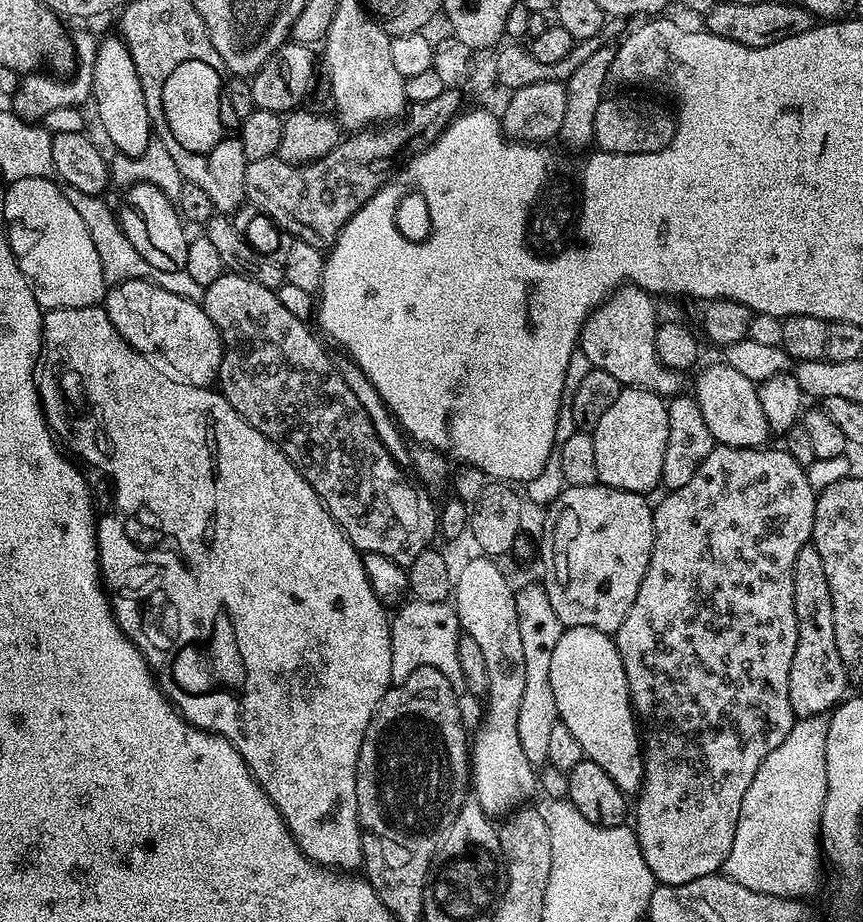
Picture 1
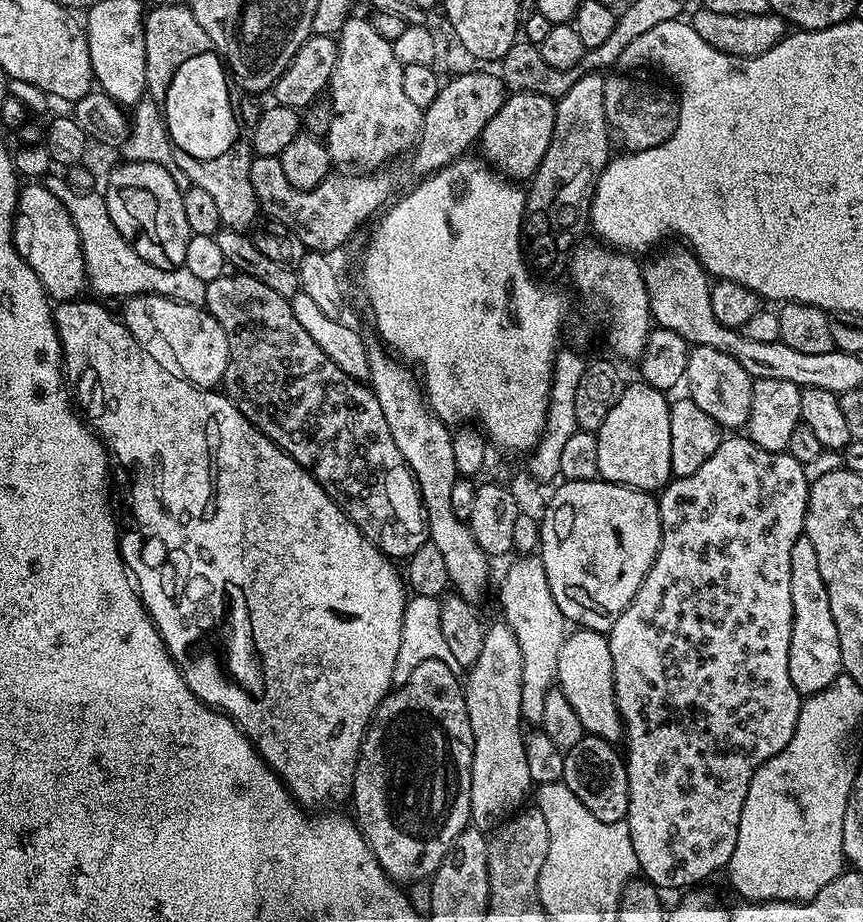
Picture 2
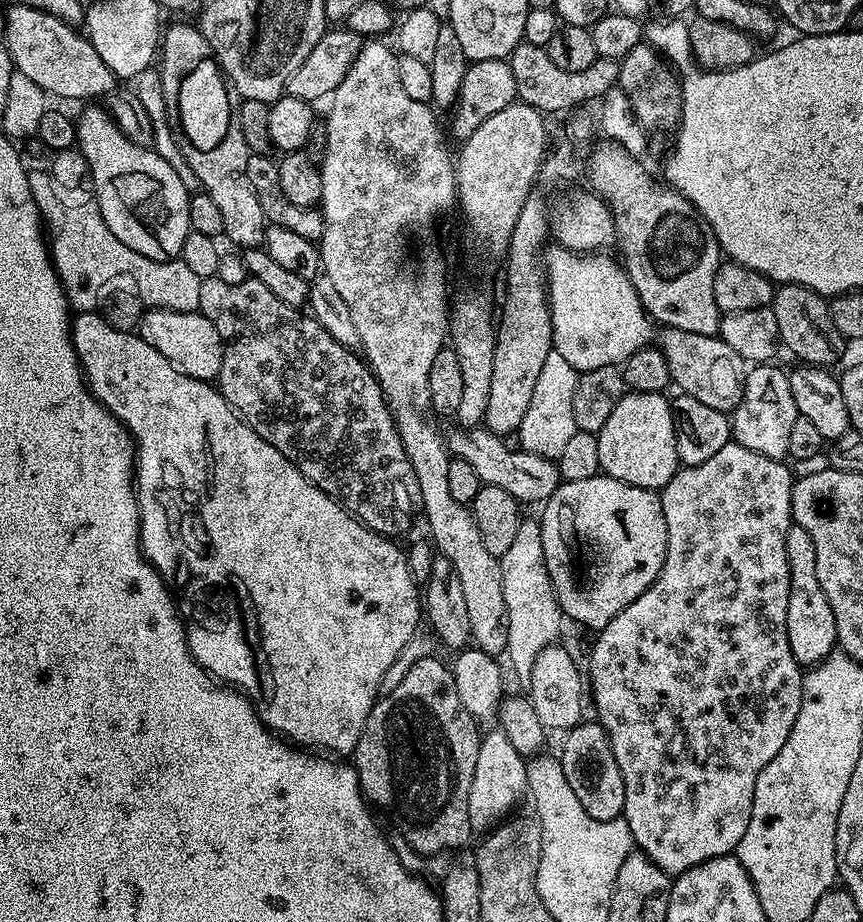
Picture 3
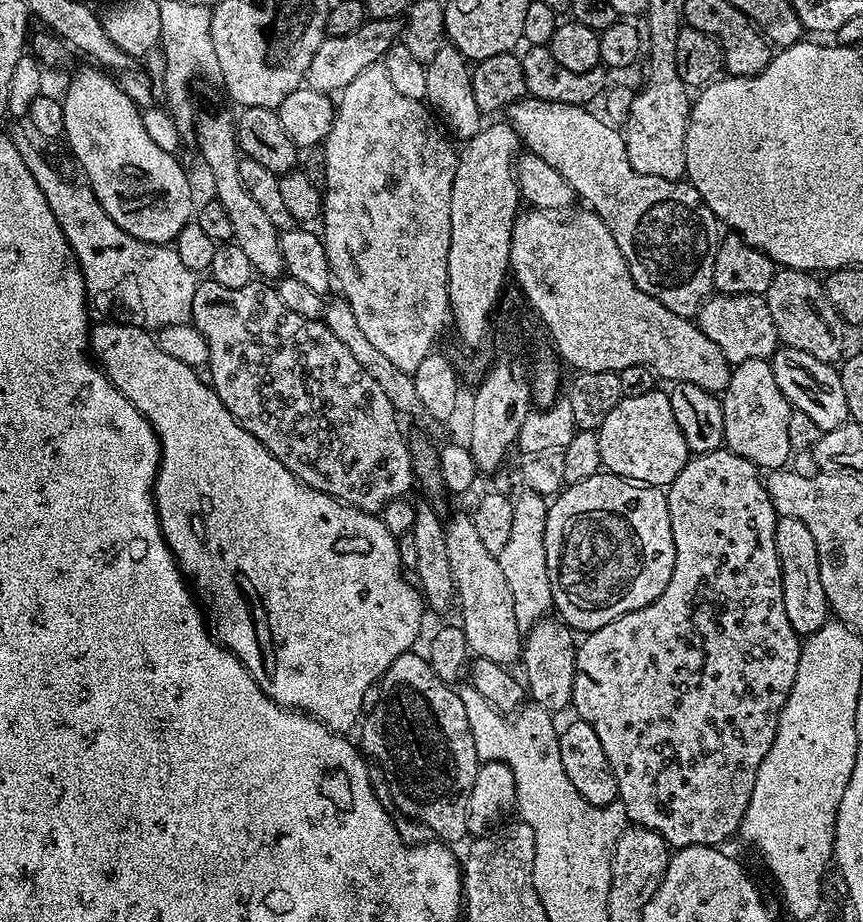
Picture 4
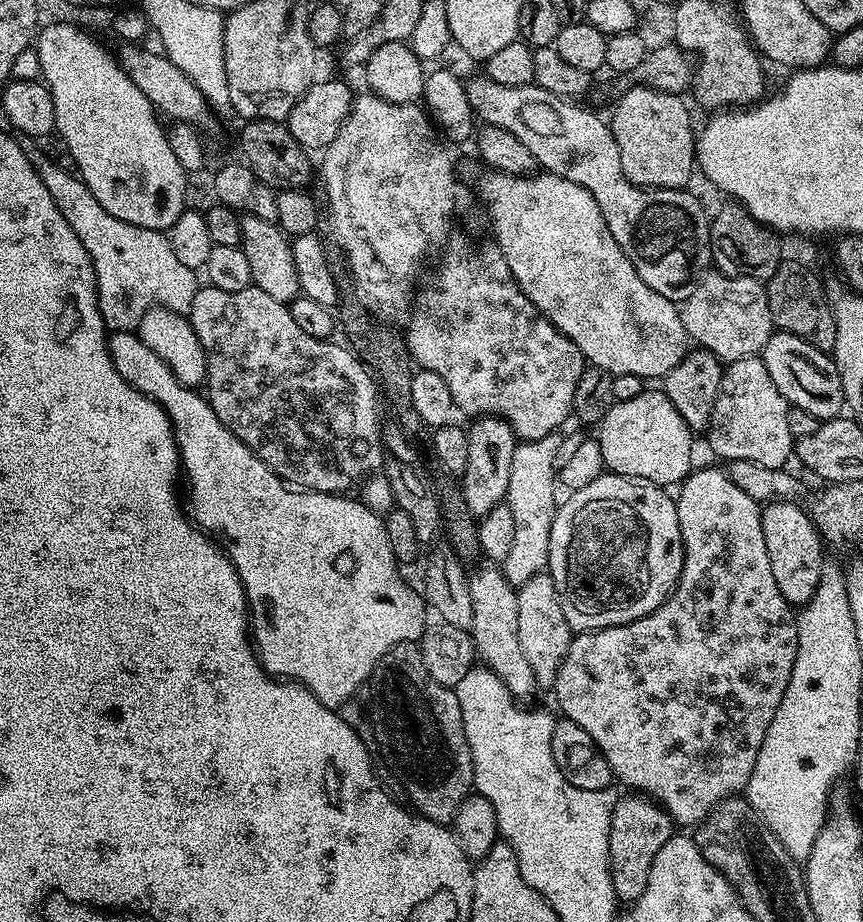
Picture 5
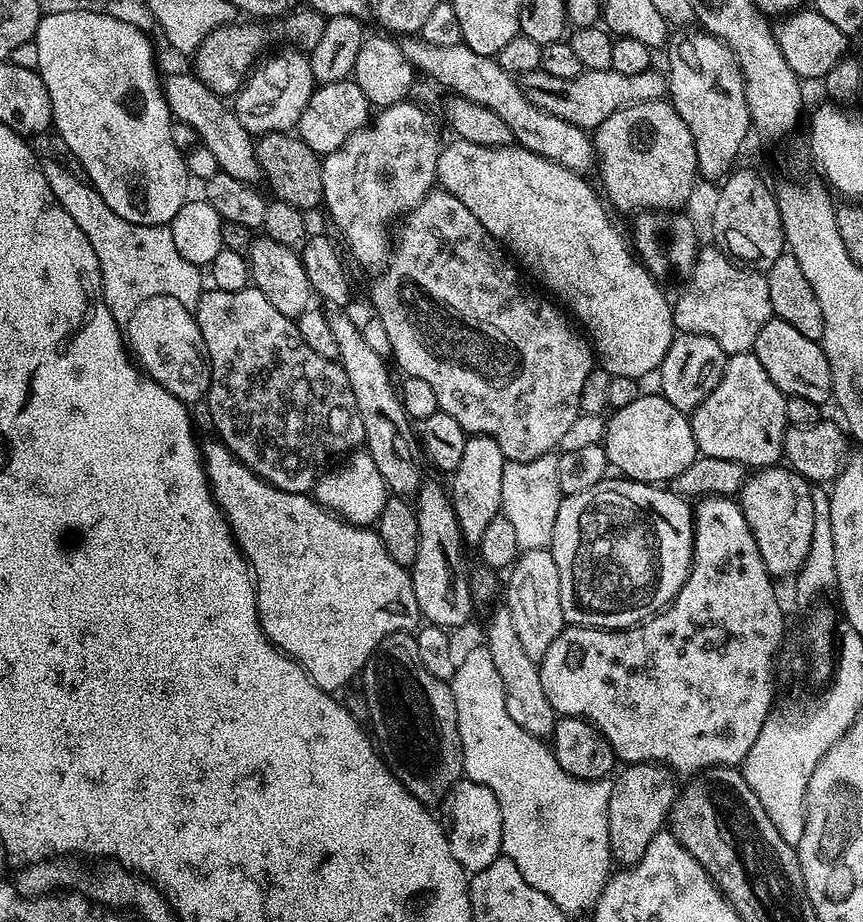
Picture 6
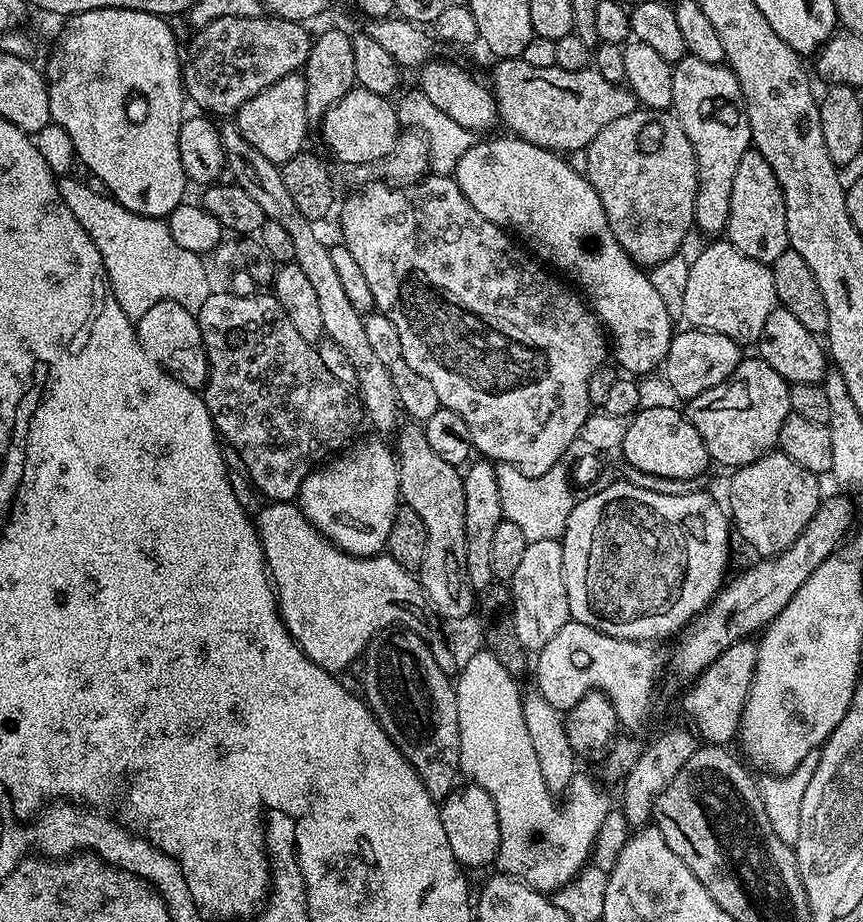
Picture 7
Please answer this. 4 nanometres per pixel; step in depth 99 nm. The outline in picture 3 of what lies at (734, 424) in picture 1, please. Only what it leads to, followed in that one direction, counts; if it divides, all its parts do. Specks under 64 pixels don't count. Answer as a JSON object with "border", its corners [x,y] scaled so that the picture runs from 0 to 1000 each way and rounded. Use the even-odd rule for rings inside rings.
{"border":[[[766,355],[762,376],[776,397],[779,416],[791,428],[809,432],[809,436],[825,441],[826,445],[844,449],[855,440],[862,426],[864,393],[851,384],[847,375],[834,368],[833,363],[795,362],[795,358]]]}

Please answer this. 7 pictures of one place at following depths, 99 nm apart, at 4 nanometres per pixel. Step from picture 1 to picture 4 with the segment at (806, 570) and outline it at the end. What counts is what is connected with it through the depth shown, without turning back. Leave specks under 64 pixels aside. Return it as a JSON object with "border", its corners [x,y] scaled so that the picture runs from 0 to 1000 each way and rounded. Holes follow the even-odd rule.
{"border":[[[906,560],[899,566],[897,592],[902,597],[911,670],[915,670],[915,679],[920,679],[924,690],[935,692],[962,671],[957,640],[952,640],[952,623],[948,623],[948,595],[943,592],[943,579],[939,579],[925,562]]]}

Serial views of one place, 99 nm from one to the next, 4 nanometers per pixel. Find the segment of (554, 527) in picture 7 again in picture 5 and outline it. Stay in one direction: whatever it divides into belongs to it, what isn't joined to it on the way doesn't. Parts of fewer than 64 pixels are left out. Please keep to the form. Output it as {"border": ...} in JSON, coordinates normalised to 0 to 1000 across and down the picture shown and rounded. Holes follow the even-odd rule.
{"border":[[[641,471],[599,480],[596,488],[591,525],[585,538],[585,546],[591,549],[591,557],[596,561],[596,589],[591,592],[591,601],[586,601],[582,610],[584,626],[596,636],[608,633],[635,615],[640,567],[647,550],[642,529],[647,516],[643,493],[652,477],[652,472]]]}

